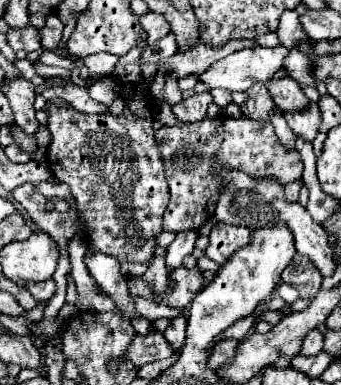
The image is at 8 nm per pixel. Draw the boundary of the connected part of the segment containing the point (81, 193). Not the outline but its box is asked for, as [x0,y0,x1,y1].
[44,95,170,265]

